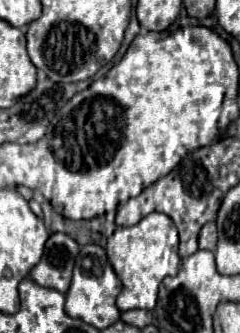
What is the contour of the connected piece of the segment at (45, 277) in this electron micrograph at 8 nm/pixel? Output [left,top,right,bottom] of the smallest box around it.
[30,233,78,293]

